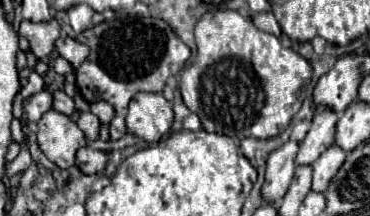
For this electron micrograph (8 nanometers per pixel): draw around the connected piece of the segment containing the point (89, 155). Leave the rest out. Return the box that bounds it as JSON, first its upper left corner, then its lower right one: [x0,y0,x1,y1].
[77,147,107,175]

